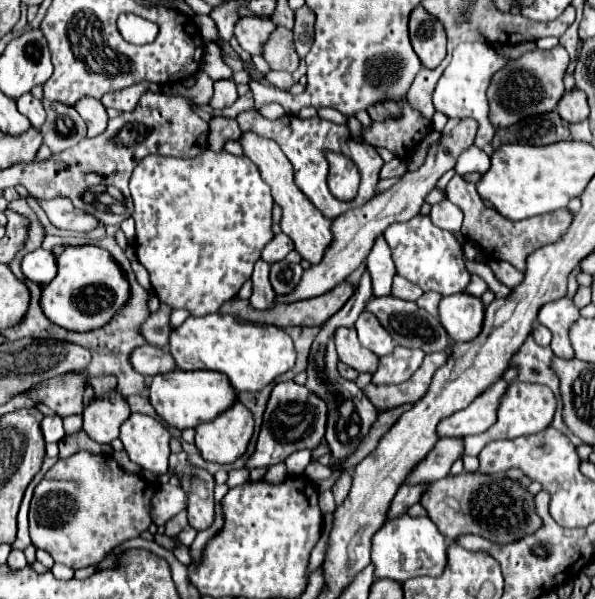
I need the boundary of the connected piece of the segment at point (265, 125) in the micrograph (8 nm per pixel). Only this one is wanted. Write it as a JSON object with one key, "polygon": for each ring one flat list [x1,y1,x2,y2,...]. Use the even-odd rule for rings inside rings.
{"polygon":[[244,111,236,117,238,125,240,125,240,131,242,133,256,133,260,137,266,137,266,139,272,139,280,145,280,149,284,151,284,155,290,159,292,167,294,167,294,183,298,185,298,189,308,195,308,199,312,201,312,205,316,209,322,211,324,217,328,219,336,219,340,215,344,215,348,209,354,209,354,207,360,207,364,205,366,201,372,199,374,195,374,187,378,183,378,171,380,167,384,165,384,161,380,159,378,151,370,145,362,145,362,143,356,143,348,131,346,125,336,125,332,121,324,121,320,117,312,117,312,119,300,119,296,115,282,115,280,119,264,119,258,111],[326,151,338,151,338,153,344,153,348,155,356,165,358,165,358,171,362,175,360,179,360,189,358,189,358,195,344,203,344,201,338,201,336,197,332,197,332,193,328,191,328,183,326,183,326,175,328,175,328,163,326,163,326,157,324,153]]}

